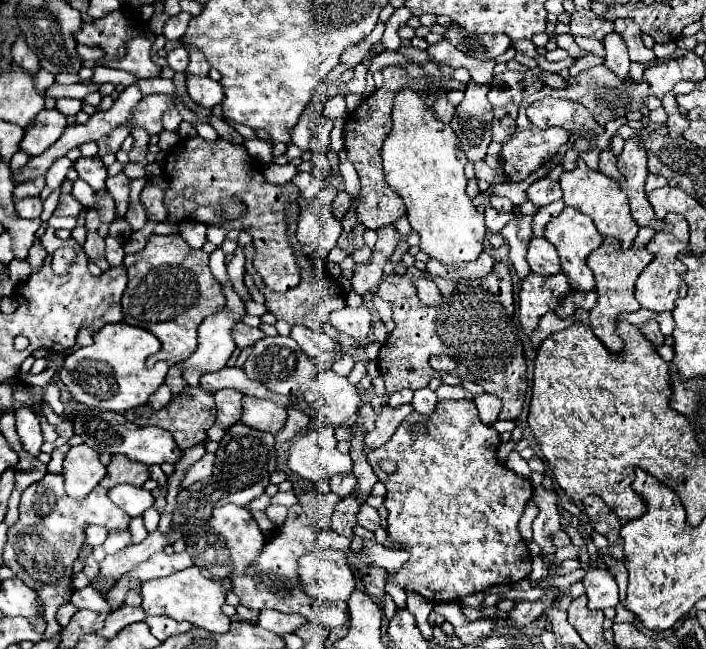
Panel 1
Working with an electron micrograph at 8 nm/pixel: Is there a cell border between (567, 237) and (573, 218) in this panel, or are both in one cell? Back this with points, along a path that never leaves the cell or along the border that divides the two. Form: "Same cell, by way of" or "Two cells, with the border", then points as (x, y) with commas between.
Same cell, by way of (570, 228)

